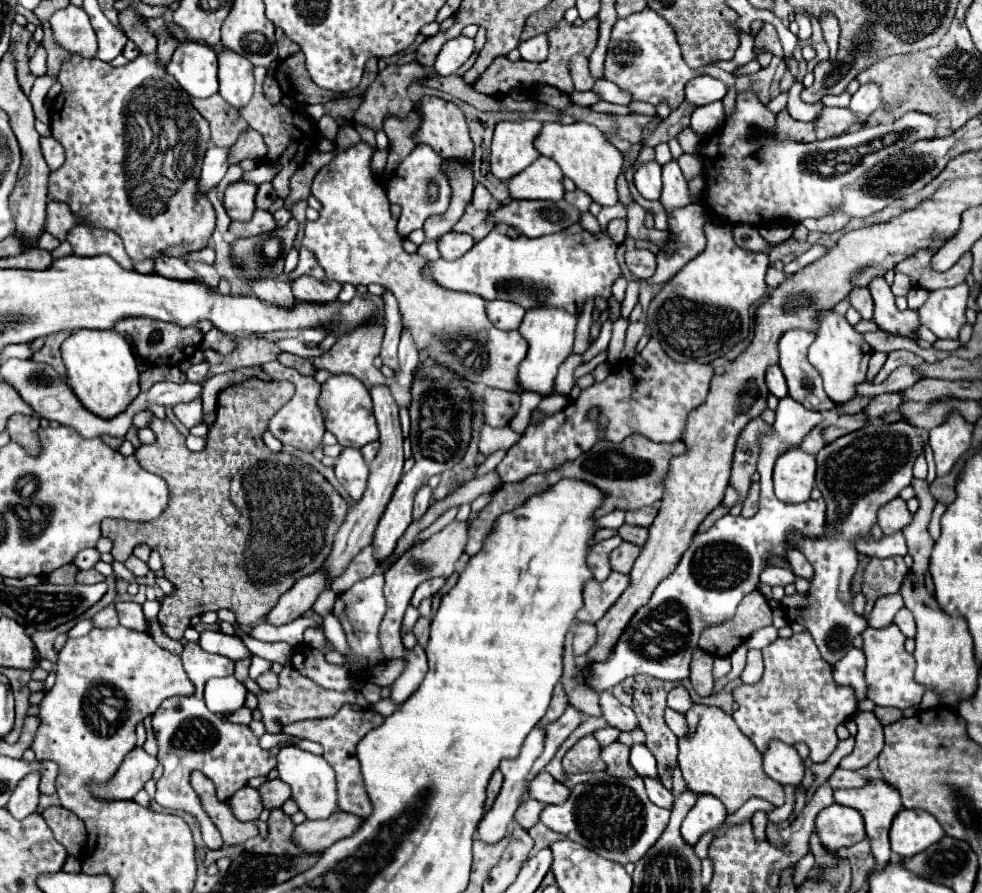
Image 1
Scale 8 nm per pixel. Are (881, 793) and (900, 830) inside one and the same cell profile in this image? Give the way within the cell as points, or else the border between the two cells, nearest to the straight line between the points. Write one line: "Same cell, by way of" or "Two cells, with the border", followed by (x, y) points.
Two cells, with the border (895, 858), (895, 855), (892, 853), (890, 847), (889, 832), (891, 824), (893, 823), (893, 818), (895, 818), (895, 816), (903, 808)

